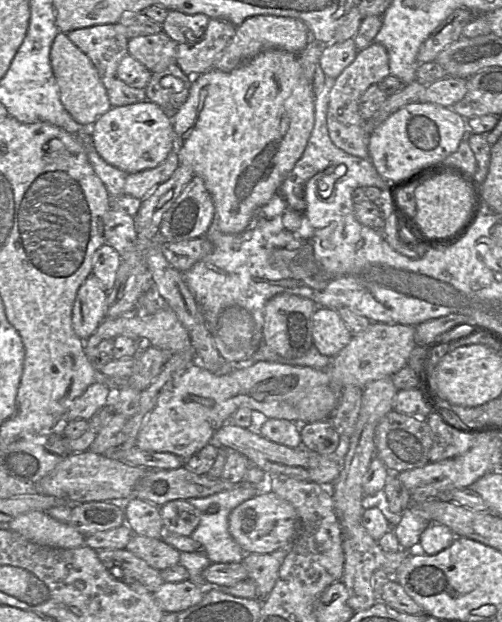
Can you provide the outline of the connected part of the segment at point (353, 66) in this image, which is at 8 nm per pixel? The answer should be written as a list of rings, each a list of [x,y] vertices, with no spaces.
[[[371,43],[358,50],[353,62],[335,79],[329,93],[327,107],[327,129],[333,144],[352,156],[368,158],[368,122],[359,113],[359,99],[366,89],[390,75],[386,48],[378,43]]]

